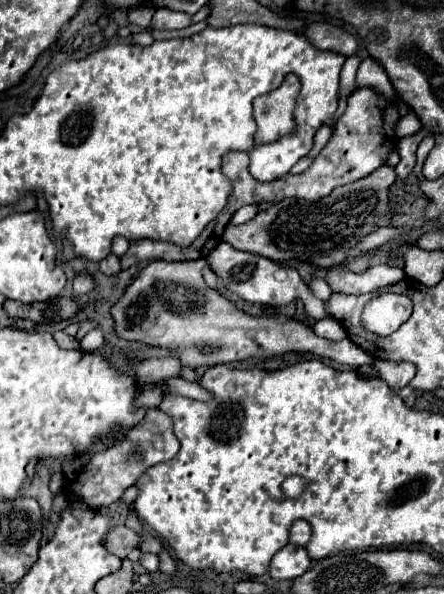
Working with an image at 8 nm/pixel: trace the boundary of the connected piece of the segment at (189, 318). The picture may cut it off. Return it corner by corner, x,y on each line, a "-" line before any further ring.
205,259
177,263
151,261
111,307
115,333
129,341
141,341
151,347
173,351
183,365
193,369
243,361
249,357
271,357
287,351
315,353
351,367
375,363
375,357
367,355
367,351
351,343
351,339
327,341
317,337
303,321
285,315
253,317
245,313
229,297
211,289
203,281
203,265

